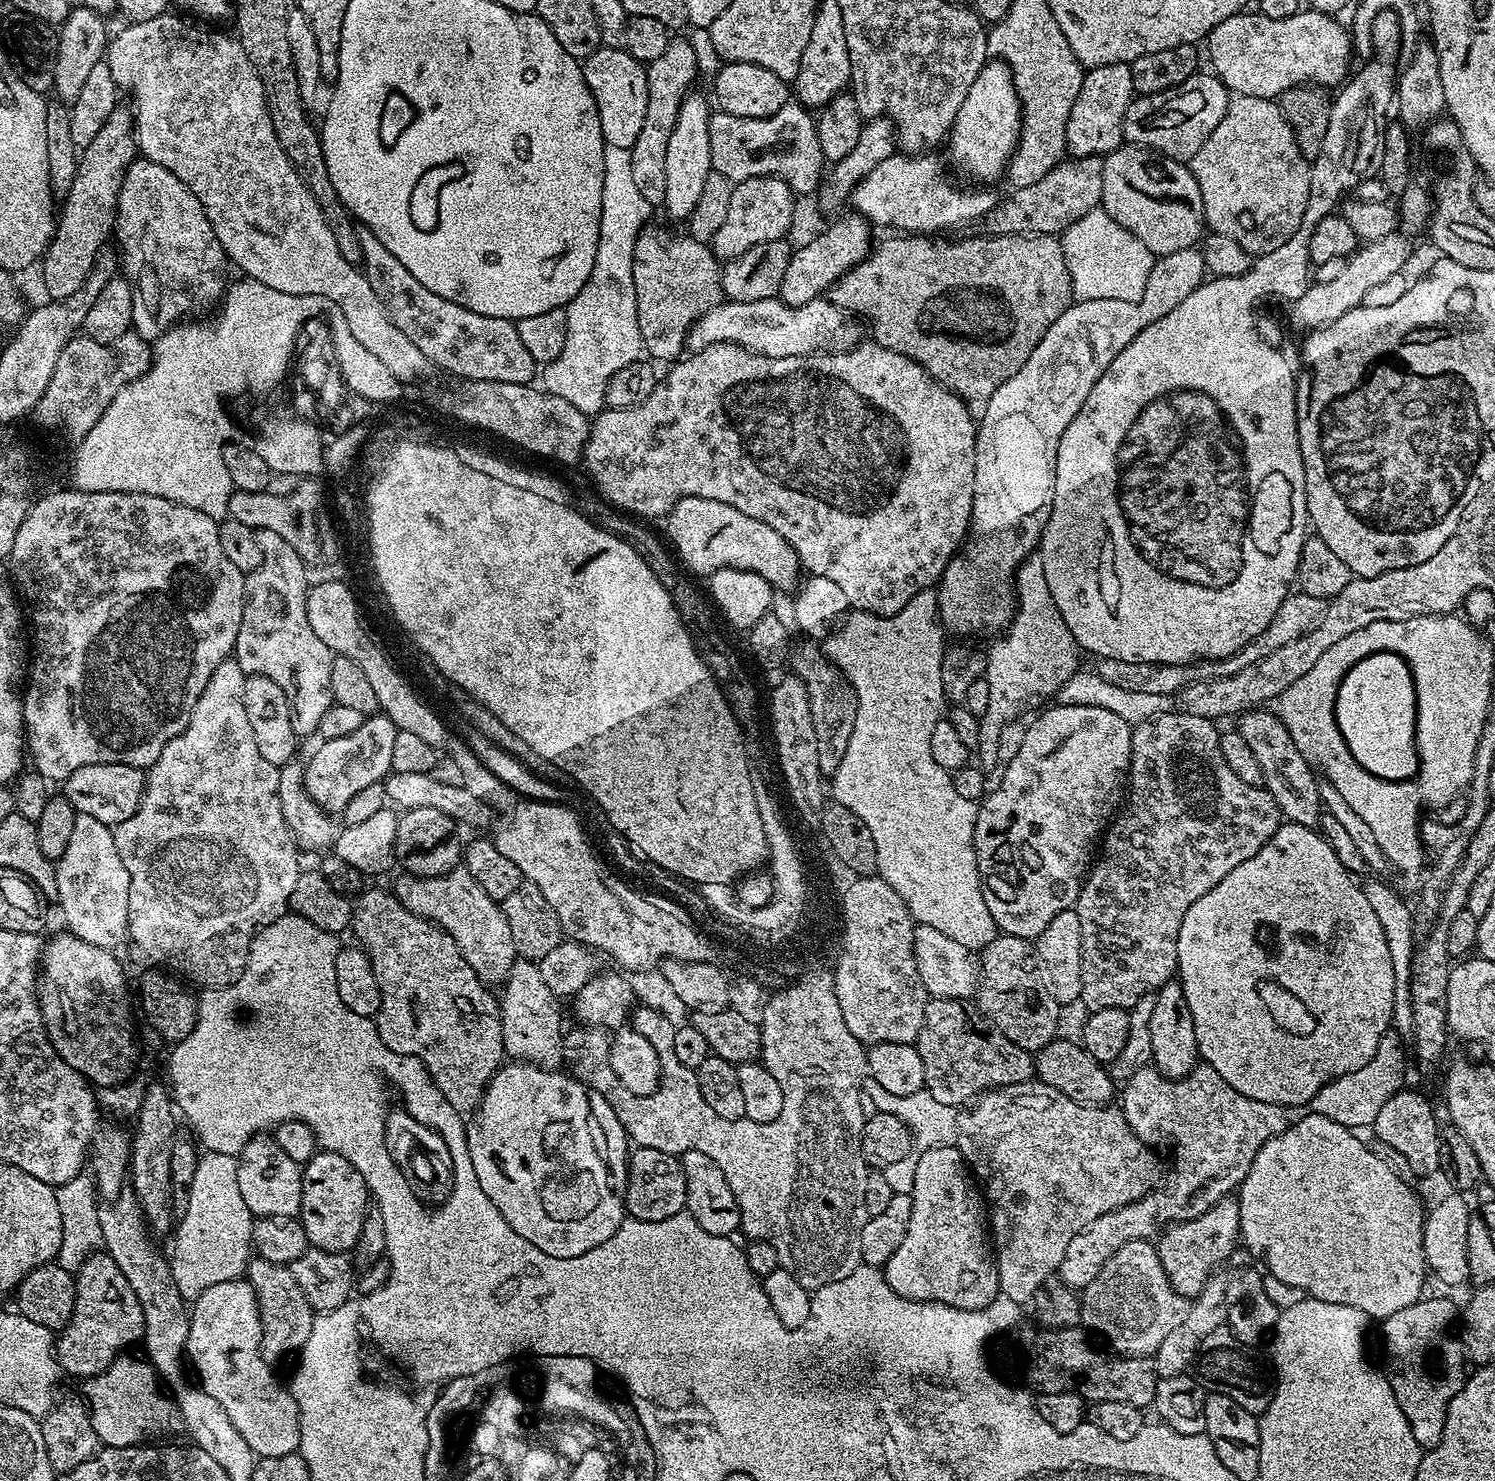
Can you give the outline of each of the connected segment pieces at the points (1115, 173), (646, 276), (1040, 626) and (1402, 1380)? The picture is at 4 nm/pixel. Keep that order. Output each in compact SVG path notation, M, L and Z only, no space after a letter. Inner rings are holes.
M1139 146L1118 147L1103 157L1103 162L1100 202L1104 212L1110 214L1110 218L1114 218L1118 226L1130 230L1130 234L1134 234L1134 238L1138 238L1138 242L1142 242L1153 257L1159 258L1187 248L1196 248L1201 243L1206 232L1202 190L1198 190L1198 182L1187 163L1157 155L1152 149Z
M652 227L641 230L634 242L638 330L643 351L647 355L649 352L653 361L672 362L685 351L693 324L725 299L724 287L720 284L722 264L708 244L693 240L687 234L679 240L664 228Z
M1039 554L1028 556L1016 571L1016 606L1018 611L1006 635L1000 638L1005 640L997 639L997 644L986 652L990 706L986 706L986 714L979 717L981 736L978 747L981 760L979 763L985 769L997 767L998 736L1002 734L1002 726L1024 714L1020 712L1026 711L1027 708L1039 709L1048 702L1043 700L1048 700L1051 696L1053 699L1059 693L1060 687L1082 668L1082 649L1074 634L1070 634L1050 594L1046 569L1042 567Z
M1430 1296L1415 1300L1410 1306L1406 1306L1406 1310L1398 1310L1382 1321L1384 1348L1388 1351L1388 1384L1394 1390L1398 1406L1402 1414L1406 1414L1410 1431L1422 1450L1433 1448L1438 1446L1438 1442L1442 1442L1442 1430L1446 1426L1450 1402L1454 1394L1462 1390L1466 1379L1466 1353L1458 1335L1458 1304L1456 1308L1455 1302L1444 1296Z

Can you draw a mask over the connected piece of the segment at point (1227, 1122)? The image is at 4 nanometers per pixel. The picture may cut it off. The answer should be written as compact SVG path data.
M1203 1062L1197 1063L1190 1075L1180 1079L1164 1076L1155 1066L1145 1066L1127 1077L1125 1084L1128 1085L1122 1088L1118 1096L1124 1117L1136 1131L1139 1140L1153 1142L1159 1136L1169 1136L1172 1139L1172 1144L1176 1147L1176 1181L1169 1186L1168 1192L1153 1190L1141 1200L1110 1210L1102 1214L1102 1218L1094 1218L1090 1226L1070 1238L1070 1246L1066 1246L1066 1254L1062 1254L1062 1262L1058 1265L1058 1278L1073 1290L1090 1286L1090 1282L1098 1278L1098 1270L1102 1270L1102 1266L1106 1266L1116 1251L1126 1246L1126 1242L1155 1237L1161 1226L1206 1214L1206 1210L1214 1207L1222 1197L1233 1195L1246 1174L1250 1174L1250 1166L1254 1166L1258 1150L1262 1150L1270 1138L1286 1131L1290 1123L1289 1109L1280 1104L1258 1102L1258 1098L1246 1098L1246 1094L1238 1094L1238 1090L1234 1090L1234 1086L1230 1086L1230 1082L1226 1082L1218 1070Z

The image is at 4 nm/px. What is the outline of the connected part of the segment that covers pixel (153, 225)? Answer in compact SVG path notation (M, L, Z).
M137 158L126 170L118 194L114 240L120 243L122 276L132 291L132 328L143 340L155 342L181 318L196 318L199 312L211 313L223 300L230 280L230 261L224 255L222 242L218 242L218 234L214 234L214 226L202 202L198 202L194 193L177 176L170 174L166 166Z

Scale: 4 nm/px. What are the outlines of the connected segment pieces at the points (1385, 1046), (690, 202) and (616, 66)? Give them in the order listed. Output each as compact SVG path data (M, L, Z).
M1390 1030L1379 1043L1374 1058L1361 1069L1339 1076L1338 1079L1331 1080L1326 1086L1318 1090L1318 1094L1308 1105L1309 1111L1313 1115L1330 1118L1331 1121L1338 1122L1339 1125L1346 1125L1351 1128L1371 1127L1374 1118L1378 1116L1387 1099L1404 1086L1403 1047L1405 1048L1405 1045L1399 1035Z
M690 94L682 102L678 110L678 122L674 122L674 130L671 131L670 142L666 149L666 194L662 205L663 211L668 211L672 220L687 221L690 214L694 214L694 206L698 206L698 197L702 194L706 178L714 171L710 158L710 118L713 109L708 108L708 100L704 96Z
M602 46L582 61L586 86L594 94L598 106L598 122L602 126L605 144L623 149L631 148L646 119L648 101L648 70L623 47Z

